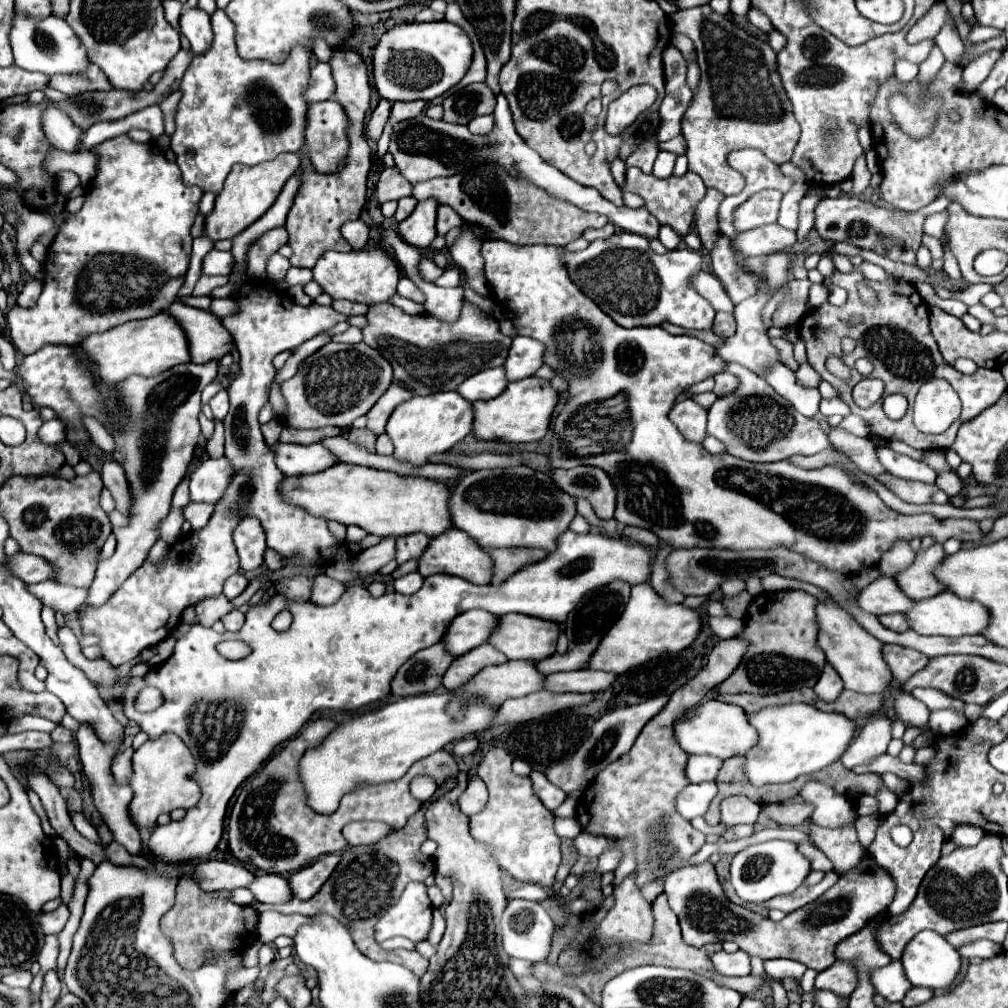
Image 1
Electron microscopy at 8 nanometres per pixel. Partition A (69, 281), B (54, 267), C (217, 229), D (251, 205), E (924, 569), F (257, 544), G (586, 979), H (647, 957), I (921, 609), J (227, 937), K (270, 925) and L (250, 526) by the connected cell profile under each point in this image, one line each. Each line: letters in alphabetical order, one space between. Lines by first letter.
A B
C D
E
F L
G H
I
J
K

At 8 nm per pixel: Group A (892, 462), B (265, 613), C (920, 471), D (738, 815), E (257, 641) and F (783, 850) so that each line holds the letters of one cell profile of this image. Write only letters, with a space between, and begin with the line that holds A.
A C
B E
D
F

